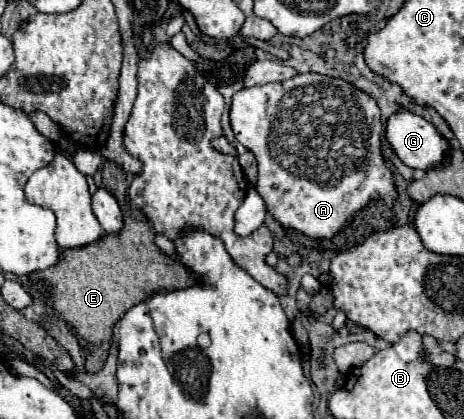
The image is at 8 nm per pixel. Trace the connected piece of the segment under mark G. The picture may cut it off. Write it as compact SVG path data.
M400 110L388 118L386 142L406 166L418 170L444 164L448 152L448 142L436 128L408 110Z

